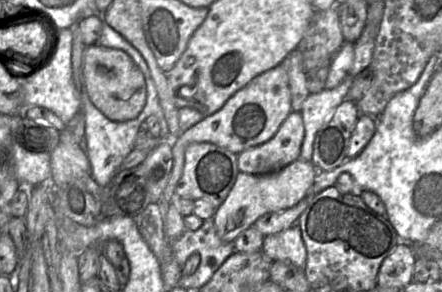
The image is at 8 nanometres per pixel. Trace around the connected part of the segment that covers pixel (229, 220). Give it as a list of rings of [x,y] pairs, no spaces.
[[[297,159],[279,171],[254,175],[240,172],[225,201],[216,209],[213,220],[218,236],[224,242],[235,239],[261,216],[289,209],[306,198],[316,180],[318,170],[312,161]]]

